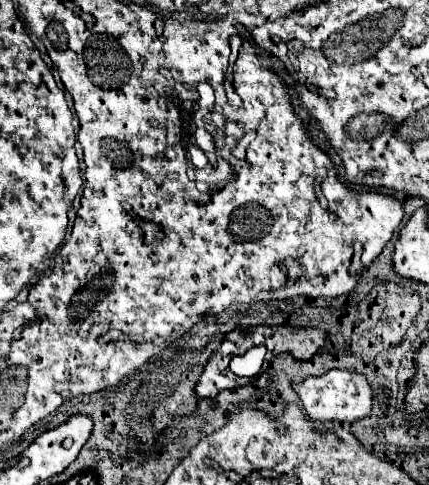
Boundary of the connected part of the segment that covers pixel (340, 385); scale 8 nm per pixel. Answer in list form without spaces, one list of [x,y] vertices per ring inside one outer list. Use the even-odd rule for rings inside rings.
[[[331,369],[323,377],[309,377],[303,385],[293,385],[313,421],[357,421],[371,413],[373,395],[363,375],[345,369]]]

